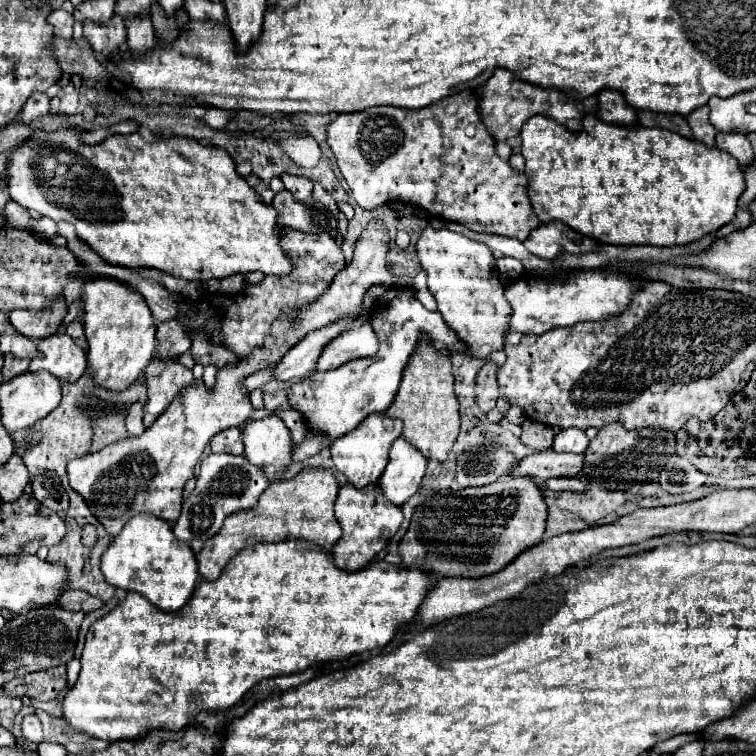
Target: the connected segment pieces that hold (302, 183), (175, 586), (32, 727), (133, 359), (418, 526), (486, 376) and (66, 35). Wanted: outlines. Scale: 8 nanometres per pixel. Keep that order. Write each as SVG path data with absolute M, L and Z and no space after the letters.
M284 174L280 178L282 178L286 190L290 190L296 200L304 202L304 200L308 200L312 196L312 186L314 186L312 180L302 178L302 176L290 176L290 174Z
M134 516L102 554L102 572L108 584L138 592L164 612L180 610L196 590L198 562L192 548L176 540L172 526L156 516Z
M26 714L24 716L24 720L22 720L22 736L32 744L42 742L42 724L40 724L36 714Z
M96 278L84 284L82 300L84 300L84 326L88 340L88 364L94 370L96 386L110 392L124 392L140 378L140 374L144 374L148 364L154 360L156 326L152 324L154 322L152 312L146 306L146 300L140 292L130 290L126 284L122 284L116 278Z
M500 478L488 486L462 488L462 490L438 490L424 504L414 508L410 526L398 554L404 566L424 566L432 580L438 578L484 578L504 570L518 554L534 544L542 542L546 528L548 506L540 488L528 478Z
M488 360L476 376L476 402L482 412L488 412L496 406L496 400L498 400L496 370L498 370L498 366L492 360Z
M54 10L48 16L48 22L54 26L54 34L64 38L64 40L72 40L72 26L74 26L74 18L66 12L66 10Z

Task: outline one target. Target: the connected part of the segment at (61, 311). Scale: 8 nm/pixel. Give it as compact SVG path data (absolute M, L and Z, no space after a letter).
M58 300L52 308L48 308L48 312L16 310L16 312L10 312L8 318L10 318L10 324L24 336L42 340L56 334L64 316L66 316L66 304L64 300Z

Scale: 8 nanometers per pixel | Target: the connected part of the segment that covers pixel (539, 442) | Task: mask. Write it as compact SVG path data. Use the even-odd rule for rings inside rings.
M524 420L522 422L522 444L537 452L542 452L550 448L552 444L552 438L554 438L554 432L550 426L544 426L536 420Z

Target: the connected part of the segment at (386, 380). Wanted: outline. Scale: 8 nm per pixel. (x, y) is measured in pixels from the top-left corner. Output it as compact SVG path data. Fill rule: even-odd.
M394 286L386 290L384 296L378 298L376 308L372 308L370 322L380 338L380 356L352 360L328 372L314 372L308 380L294 384L288 390L290 404L306 416L312 430L338 438L354 430L370 414L384 414L394 402L402 372L424 334L438 352L448 352L450 356L454 352L468 352L468 346L456 336L456 332L452 332L452 328L448 328L440 312L426 310L408 286Z

